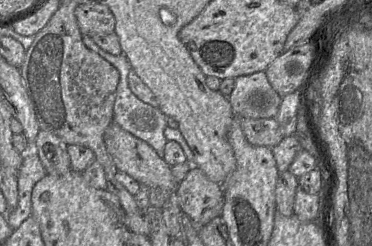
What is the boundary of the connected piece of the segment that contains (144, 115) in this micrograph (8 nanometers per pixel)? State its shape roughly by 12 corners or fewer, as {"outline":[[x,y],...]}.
{"outline":[[82,41],[119,72],[113,122],[163,158],[168,117],[141,101],[128,85],[125,54]]}

